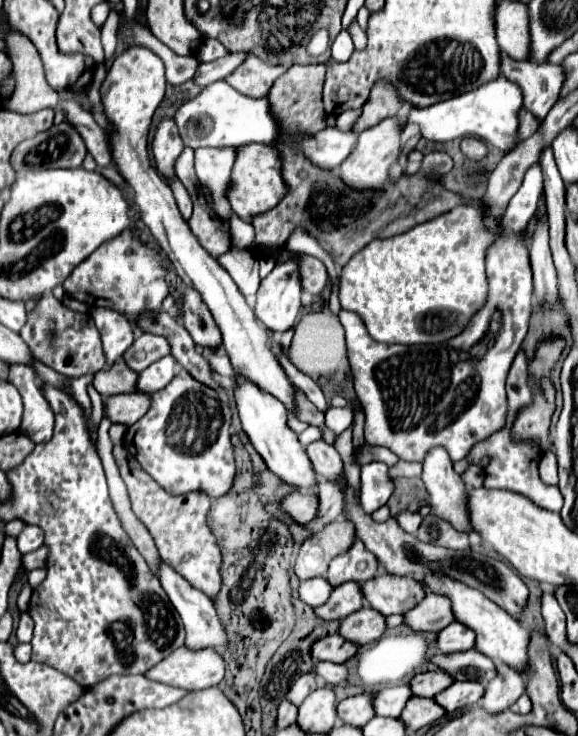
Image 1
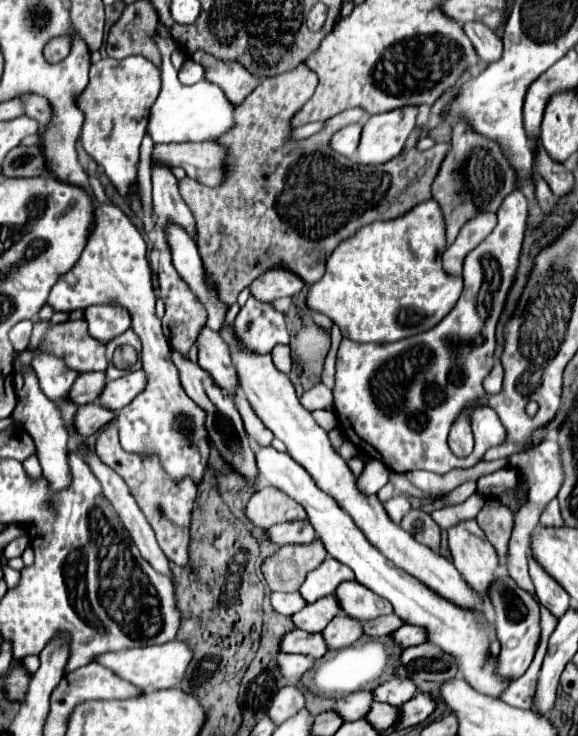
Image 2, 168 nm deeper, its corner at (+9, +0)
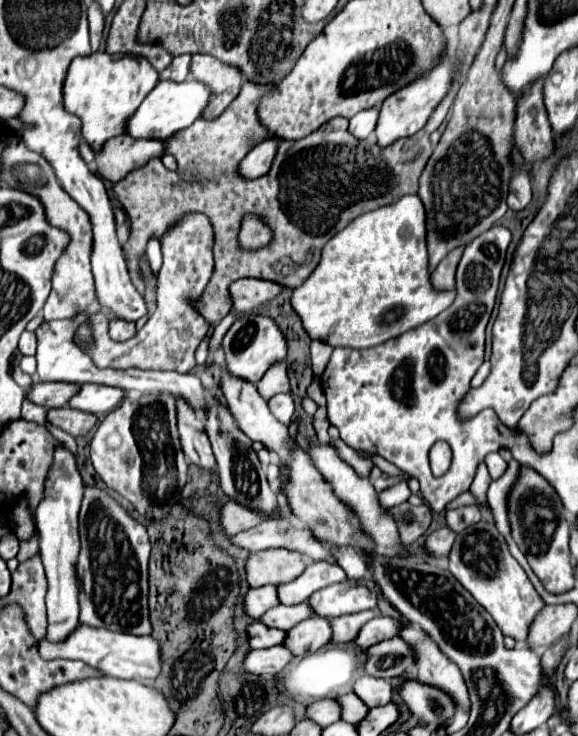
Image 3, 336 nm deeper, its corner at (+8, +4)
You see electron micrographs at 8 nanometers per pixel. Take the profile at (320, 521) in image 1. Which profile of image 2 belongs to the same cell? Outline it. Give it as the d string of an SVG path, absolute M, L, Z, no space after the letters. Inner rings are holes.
M290 521L270 527L268 539L276 545L290 545L290 543L310 543L316 537L316 531L312 529L312 523L306 521Z

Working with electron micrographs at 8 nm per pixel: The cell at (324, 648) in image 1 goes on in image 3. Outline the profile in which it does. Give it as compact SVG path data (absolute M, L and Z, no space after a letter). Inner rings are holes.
M259 621L251 623L247 627L247 635L249 635L249 647L251 649L265 649L265 647L273 647L273 645L279 645L287 633L281 631L281 629L271 629Z

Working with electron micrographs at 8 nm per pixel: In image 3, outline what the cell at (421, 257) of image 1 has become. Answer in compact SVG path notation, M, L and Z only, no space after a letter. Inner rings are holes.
M407 195L393 205L361 213L339 231L323 247L321 261L309 279L293 289L291 307L313 341L365 349L427 323L453 299L455 291L439 293L429 283L425 209L417 195Z

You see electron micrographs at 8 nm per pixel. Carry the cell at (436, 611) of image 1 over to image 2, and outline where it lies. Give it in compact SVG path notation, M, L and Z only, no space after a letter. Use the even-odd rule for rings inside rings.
M394 613L392 615L382 615L382 617L376 617L372 621L366 621L364 623L364 633L372 635L372 637L382 637L382 635L394 633L402 625L404 625L404 621L400 621L400 617L396 617Z

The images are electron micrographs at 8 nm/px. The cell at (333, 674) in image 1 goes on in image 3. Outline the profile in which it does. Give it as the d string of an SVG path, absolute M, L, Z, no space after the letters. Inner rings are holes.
M275 645L273 649L251 649L243 659L243 669L245 673L271 679L285 669L291 657L293 655L281 645Z

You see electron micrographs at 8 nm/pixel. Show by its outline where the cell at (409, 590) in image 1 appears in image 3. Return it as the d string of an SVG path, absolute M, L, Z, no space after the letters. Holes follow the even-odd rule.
M367 577L361 581L343 581L337 585L329 585L313 597L309 597L309 607L313 609L315 615L319 617L339 617L347 613L359 613L365 609L375 609L377 607L377 591L373 581Z

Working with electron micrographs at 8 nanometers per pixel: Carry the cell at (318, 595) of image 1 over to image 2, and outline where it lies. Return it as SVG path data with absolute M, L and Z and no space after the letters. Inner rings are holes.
M294 591L294 593L272 593L270 601L272 601L272 607L282 615L298 613L306 605L306 601L300 597L298 591Z

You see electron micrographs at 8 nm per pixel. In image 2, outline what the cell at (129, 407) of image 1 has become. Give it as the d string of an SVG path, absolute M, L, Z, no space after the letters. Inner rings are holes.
M88 403L88 405L78 407L74 423L82 437L92 437L112 419L114 419L114 413L110 409L104 409L102 405L96 405L96 403Z

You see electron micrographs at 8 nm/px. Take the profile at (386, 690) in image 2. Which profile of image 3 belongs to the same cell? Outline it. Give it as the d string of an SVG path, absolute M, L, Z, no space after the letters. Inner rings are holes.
M361 675L355 685L353 685L353 693L367 705L367 707L379 707L379 705L387 705L391 701L391 685L383 679L373 679L369 675Z

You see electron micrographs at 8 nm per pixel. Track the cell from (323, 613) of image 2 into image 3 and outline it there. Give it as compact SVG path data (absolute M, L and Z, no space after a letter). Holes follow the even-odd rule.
M301 603L301 605L275 605L273 609L267 609L267 613L261 615L261 623L263 625L269 625L269 627L275 627L275 629L291 629L293 625L297 625L299 621L311 617L313 611L309 609L307 603Z

